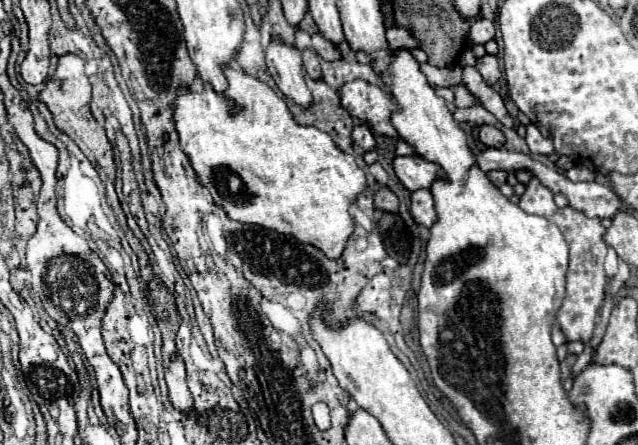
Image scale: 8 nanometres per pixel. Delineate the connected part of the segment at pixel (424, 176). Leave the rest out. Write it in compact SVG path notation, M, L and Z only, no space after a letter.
M395 157L393 161L395 175L405 185L405 189L431 189L431 181L439 181L443 177L443 169L431 161L423 161L423 157Z

